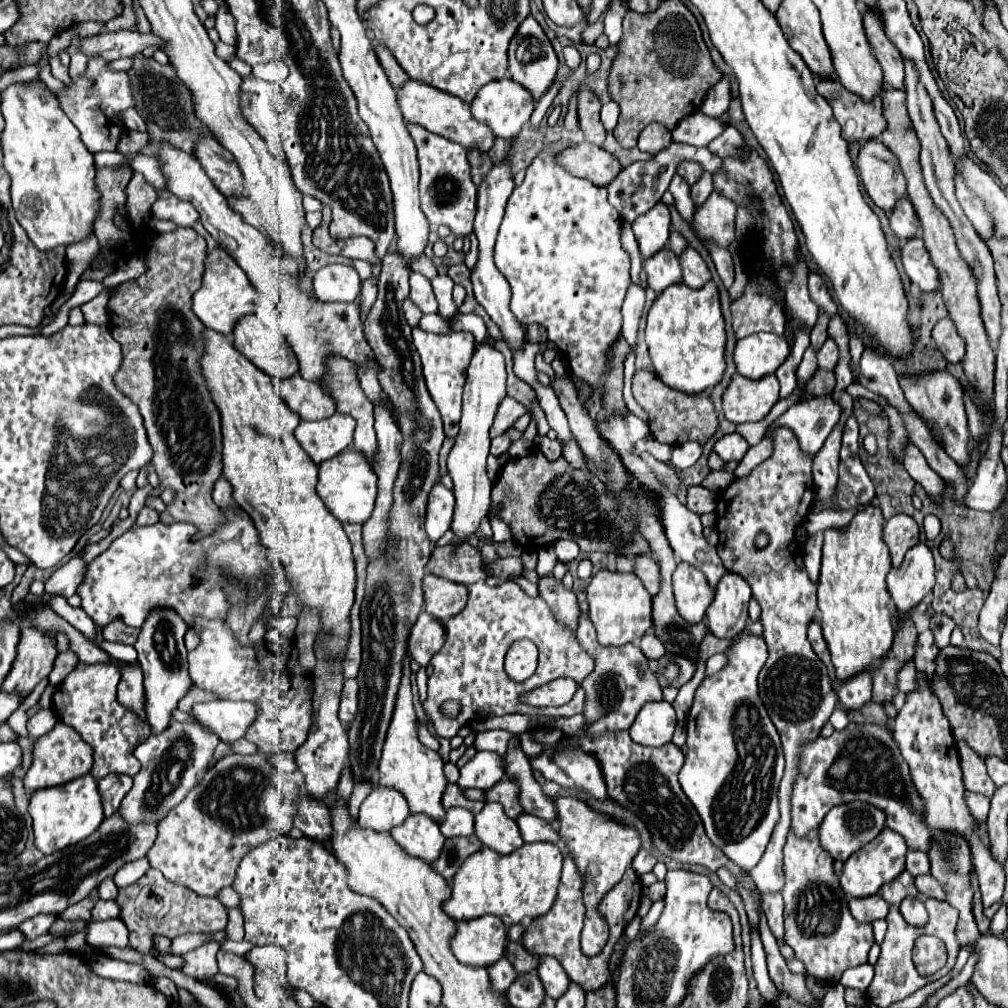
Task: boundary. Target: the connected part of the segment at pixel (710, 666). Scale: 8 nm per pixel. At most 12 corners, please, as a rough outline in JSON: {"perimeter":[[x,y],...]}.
{"perimeter":[[715,654],[706,663],[705,676],[720,671],[726,664],[724,654]]}

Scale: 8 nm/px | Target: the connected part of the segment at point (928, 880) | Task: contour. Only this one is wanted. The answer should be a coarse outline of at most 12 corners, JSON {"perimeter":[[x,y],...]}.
{"perimeter":[[930,874],[916,876],[916,888],[944,900],[942,886]]}

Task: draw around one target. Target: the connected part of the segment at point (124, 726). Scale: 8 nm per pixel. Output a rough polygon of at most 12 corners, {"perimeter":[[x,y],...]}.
{"perimeter":[[78,664],[52,698],[92,748],[90,774],[134,776],[150,726],[116,698],[120,672]]}

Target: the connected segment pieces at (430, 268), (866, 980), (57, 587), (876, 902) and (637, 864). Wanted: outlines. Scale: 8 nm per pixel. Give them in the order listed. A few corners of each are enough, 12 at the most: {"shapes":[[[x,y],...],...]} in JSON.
{"shapes":[[[420,256],[412,270],[428,280],[436,278],[436,266],[430,258]],[[872,964],[850,968],[842,974],[842,984],[866,990],[872,982]],[[84,550],[72,556],[46,580],[50,594],[70,598],[80,586]],[[880,894],[852,898],[852,916],[866,924],[886,918],[888,904]],[[639,850],[632,861],[638,876],[651,872],[657,859],[654,854]]]}

